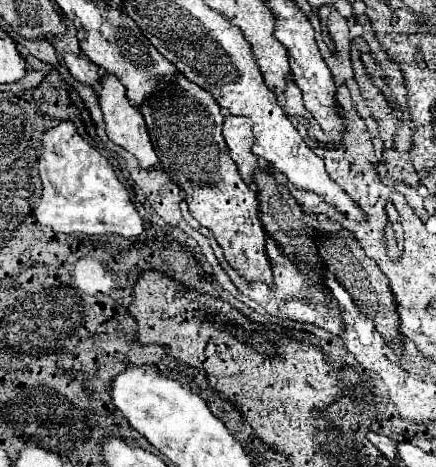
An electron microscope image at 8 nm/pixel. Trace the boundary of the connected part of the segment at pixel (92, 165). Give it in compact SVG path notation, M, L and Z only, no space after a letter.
M62 121L58 127L42 135L44 153L40 157L42 197L34 215L40 225L48 225L60 233L86 235L140 235L144 225L134 209L126 187L118 181L112 165L90 143L86 143L72 121Z

